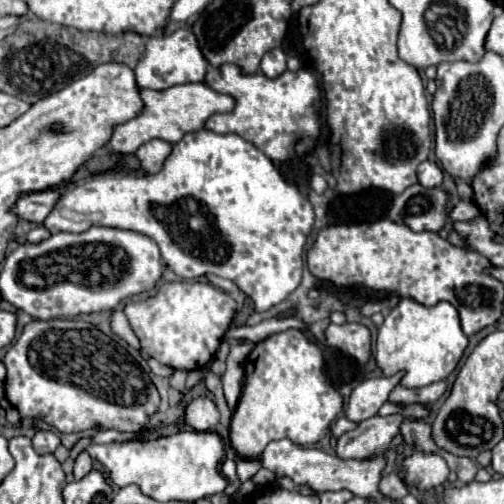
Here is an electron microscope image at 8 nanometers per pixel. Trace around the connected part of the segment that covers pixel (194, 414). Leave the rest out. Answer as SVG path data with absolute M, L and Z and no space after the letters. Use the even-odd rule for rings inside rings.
M199 396L185 408L185 422L195 430L215 430L215 424L219 422L219 410L211 398Z

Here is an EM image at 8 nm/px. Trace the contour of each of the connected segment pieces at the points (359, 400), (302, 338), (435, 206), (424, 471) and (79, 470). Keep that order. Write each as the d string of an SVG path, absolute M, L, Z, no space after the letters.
M397 372L389 378L367 378L359 386L351 390L349 404L345 410L345 416L351 422L361 422L365 418L371 418L379 412L379 408L387 402L389 392L399 384L403 372Z
M285 330L279 334L273 334L251 350L247 358L245 368L245 384L239 398L239 404L231 416L231 444L237 450L239 456L261 456L265 446L273 440L289 438L293 444L313 444L325 436L331 422L337 418L337 414L343 408L343 400L339 392L327 384L323 374L323 352L321 346L315 344L305 332L301 330Z
M413 184L393 200L389 218L407 224L415 232L439 232L445 226L449 202L451 196L443 188L423 188L421 184Z
M413 452L405 458L405 480L409 486L417 486L421 490L433 490L445 484L449 476L447 462L437 454L421 454Z
M81 452L81 454L77 456L77 460L75 460L75 468L73 468L73 476L75 476L75 480L81 480L81 478L91 470L91 466L93 466L91 456L89 456L87 452Z

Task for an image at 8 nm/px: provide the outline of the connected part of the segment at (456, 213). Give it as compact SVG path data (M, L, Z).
M459 198L453 206L451 206L451 212L449 212L449 218L455 222L473 222L479 218L479 210L475 204Z

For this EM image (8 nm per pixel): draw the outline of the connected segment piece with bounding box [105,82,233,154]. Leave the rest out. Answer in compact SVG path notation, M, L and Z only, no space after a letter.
M203 82L173 86L173 88L167 88L167 90L139 88L139 96L141 96L141 102L143 102L139 116L127 120L125 124L117 124L113 128L109 142L105 144L105 150L115 152L115 154L133 154L141 144L145 144L147 140L153 140L153 138L175 144L177 140L181 140L181 136L185 132L201 130L203 122L211 114L233 110L233 98L231 96L217 94L211 88L207 88Z

